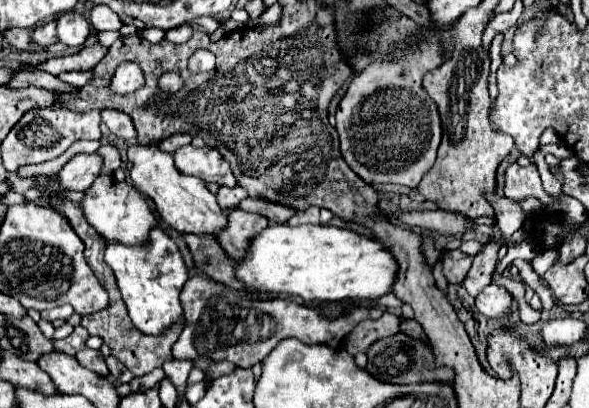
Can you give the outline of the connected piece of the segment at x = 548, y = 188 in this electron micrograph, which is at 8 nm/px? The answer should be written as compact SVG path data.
M540 151L534 153L534 163L540 171L540 177L542 177L542 183L544 183L544 191L550 195L550 197L562 197L562 183L552 175L548 163L544 161L544 155Z

